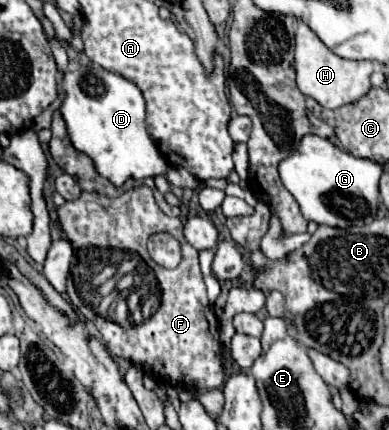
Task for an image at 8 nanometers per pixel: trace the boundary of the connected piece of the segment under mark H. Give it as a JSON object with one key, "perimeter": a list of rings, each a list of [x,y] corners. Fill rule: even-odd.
{"perimeter":[[[298,21],[298,29],[295,35],[294,69],[296,73],[296,83],[304,95],[310,95],[316,99],[322,107],[328,109],[338,109],[342,105],[348,105],[356,101],[358,97],[366,95],[370,85],[370,75],[372,75],[372,61],[350,61],[334,55],[318,37],[316,33],[304,23]]]}

